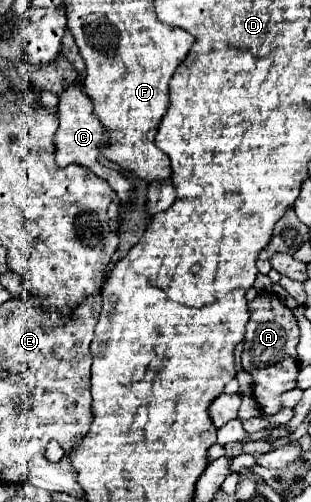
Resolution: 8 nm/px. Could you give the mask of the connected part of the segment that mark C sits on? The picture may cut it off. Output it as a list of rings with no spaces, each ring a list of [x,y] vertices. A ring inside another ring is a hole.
[[[70,85],[68,91],[64,91],[60,95],[58,119],[60,119],[60,127],[58,127],[58,133],[56,133],[56,163],[60,167],[66,167],[70,163],[78,163],[78,165],[90,169],[92,173],[102,177],[118,193],[120,201],[128,203],[130,193],[132,193],[132,183],[124,175],[120,175],[118,171],[112,171],[98,161],[100,155],[102,155],[102,149],[108,145],[108,131],[104,129],[104,125],[94,115],[94,109],[92,109],[88,95],[78,85]]]

